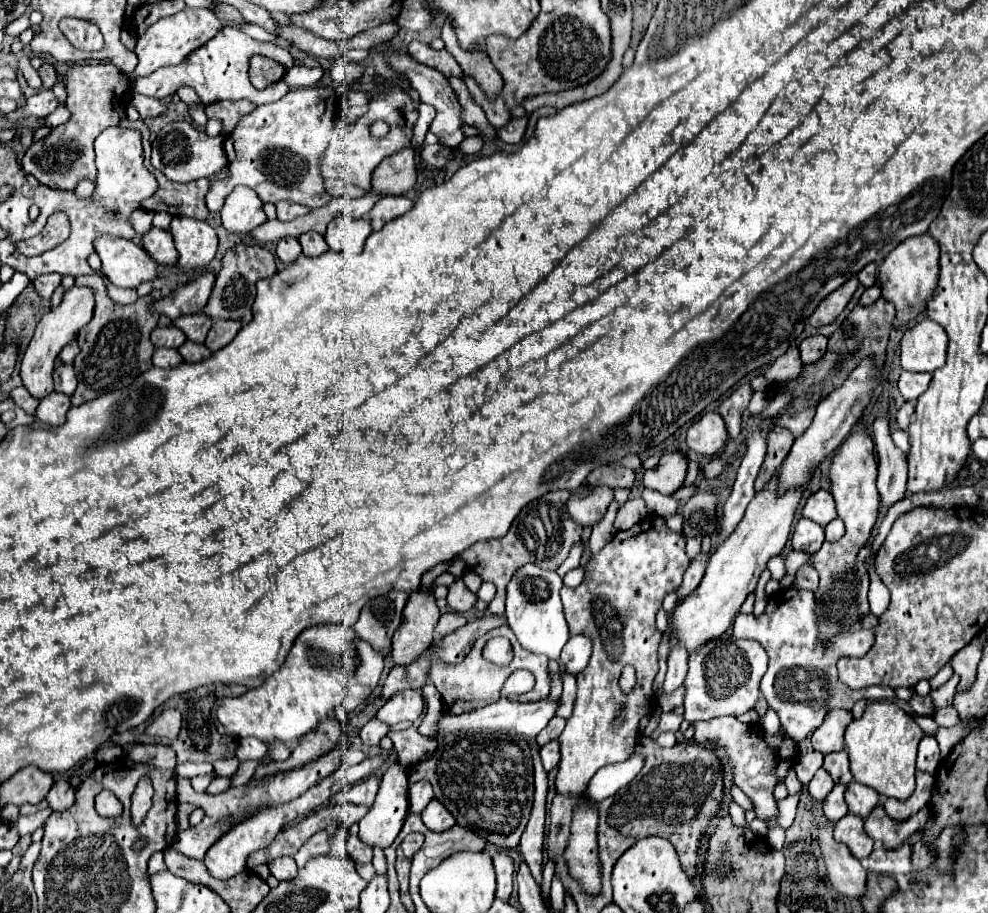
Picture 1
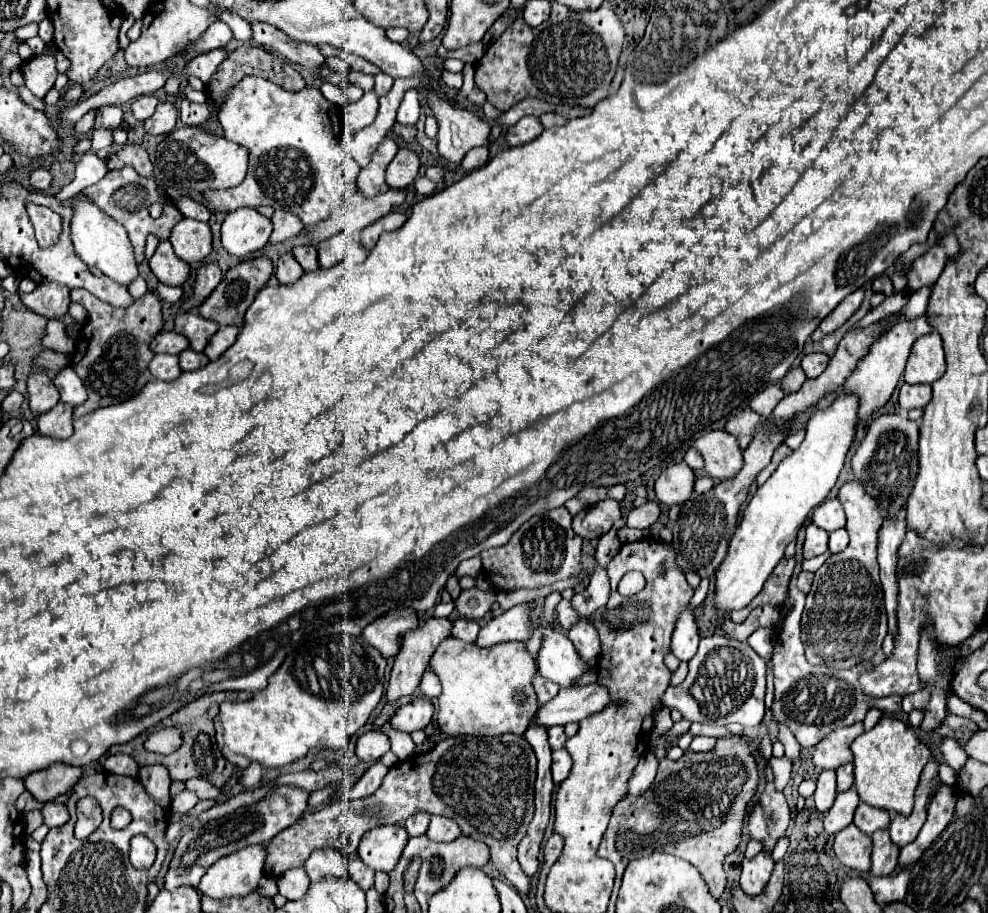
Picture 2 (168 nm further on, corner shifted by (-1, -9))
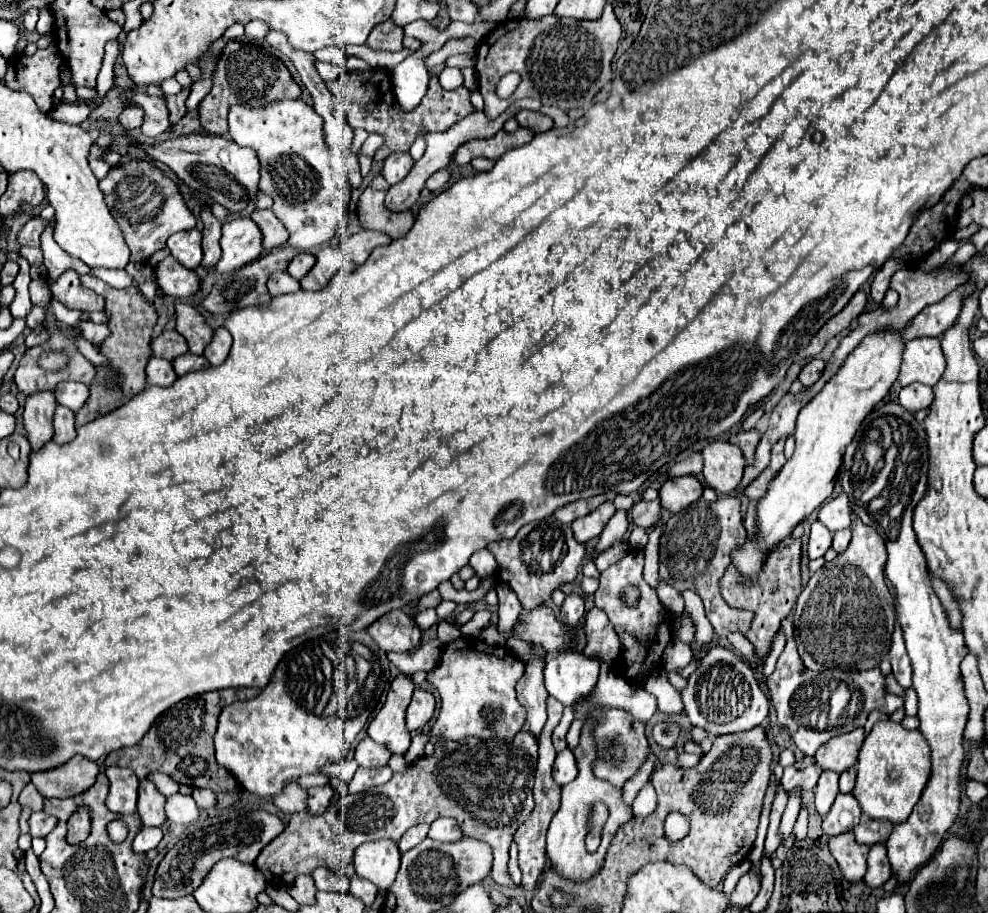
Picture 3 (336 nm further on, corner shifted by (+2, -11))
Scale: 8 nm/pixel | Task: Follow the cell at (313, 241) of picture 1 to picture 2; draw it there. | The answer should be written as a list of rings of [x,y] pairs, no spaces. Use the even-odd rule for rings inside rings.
[[[299,246],[299,248],[293,248],[293,254],[297,256],[297,262],[307,272],[311,272],[315,266],[319,266],[319,258],[317,258],[317,248],[315,246]]]

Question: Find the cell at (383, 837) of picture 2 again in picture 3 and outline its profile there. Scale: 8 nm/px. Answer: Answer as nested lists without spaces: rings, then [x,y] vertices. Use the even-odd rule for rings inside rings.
[[[392,840],[364,842],[354,852],[354,868],[360,878],[372,882],[380,890],[388,890],[400,868],[398,844]]]

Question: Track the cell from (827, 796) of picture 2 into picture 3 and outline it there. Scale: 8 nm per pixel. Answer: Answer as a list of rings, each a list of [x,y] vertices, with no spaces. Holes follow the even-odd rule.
[[[824,770],[816,788],[816,810],[820,816],[826,816],[834,798],[838,796],[838,772],[832,770]]]

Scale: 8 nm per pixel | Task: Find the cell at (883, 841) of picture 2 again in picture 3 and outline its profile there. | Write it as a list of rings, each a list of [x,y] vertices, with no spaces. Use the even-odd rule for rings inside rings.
[[[884,844],[872,846],[868,854],[868,872],[864,876],[864,884],[870,888],[880,888],[890,876],[892,876],[892,870],[886,856],[886,846]]]

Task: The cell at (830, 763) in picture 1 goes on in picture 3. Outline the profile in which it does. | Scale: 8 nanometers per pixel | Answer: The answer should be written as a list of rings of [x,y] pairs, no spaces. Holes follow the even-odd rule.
[[[852,766],[852,768],[848,768],[848,770],[844,770],[842,774],[840,774],[840,792],[852,792],[852,788],[854,788],[854,780],[856,780],[856,768]]]

